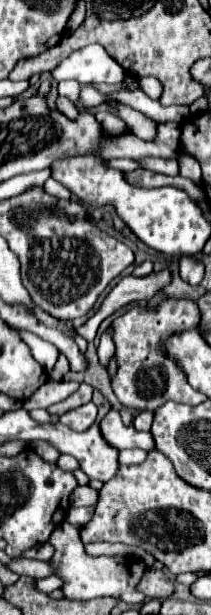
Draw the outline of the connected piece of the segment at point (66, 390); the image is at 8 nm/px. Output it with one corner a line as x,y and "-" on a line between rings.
46,381
46,385
42,385
38,389
38,393
34,393
34,397
24,401
24,409
28,409
28,411
46,409
46,407
70,397
76,389
78,389
78,383
74,383
74,381

